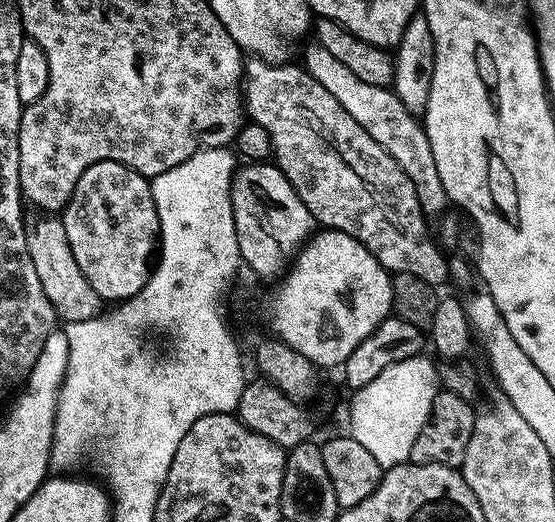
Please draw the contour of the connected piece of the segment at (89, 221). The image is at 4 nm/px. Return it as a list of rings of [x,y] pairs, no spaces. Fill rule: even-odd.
[[[100,161],[99,163],[95,163],[91,167],[87,167],[83,171],[83,175],[76,183],[74,183],[73,194],[71,195],[69,202],[66,203],[59,219],[65,228],[69,250],[75,259],[75,263],[79,267],[79,271],[83,273],[87,279],[87,283],[91,285],[93,290],[95,290],[102,299],[106,302],[113,301],[109,303],[128,301],[130,297],[134,297],[144,287],[151,272],[151,262],[154,260],[155,250],[158,248],[159,234],[161,232],[161,228],[159,227],[159,215],[155,211],[155,199],[151,195],[150,178],[144,177],[142,173],[136,173],[131,167],[127,167],[118,161]]]

